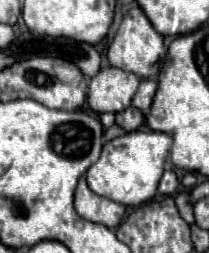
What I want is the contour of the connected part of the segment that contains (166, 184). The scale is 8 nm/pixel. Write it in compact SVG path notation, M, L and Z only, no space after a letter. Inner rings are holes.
M164 171L162 179L160 179L160 185L158 185L158 193L162 193L162 195L174 195L176 189L178 189L176 173L174 171Z

